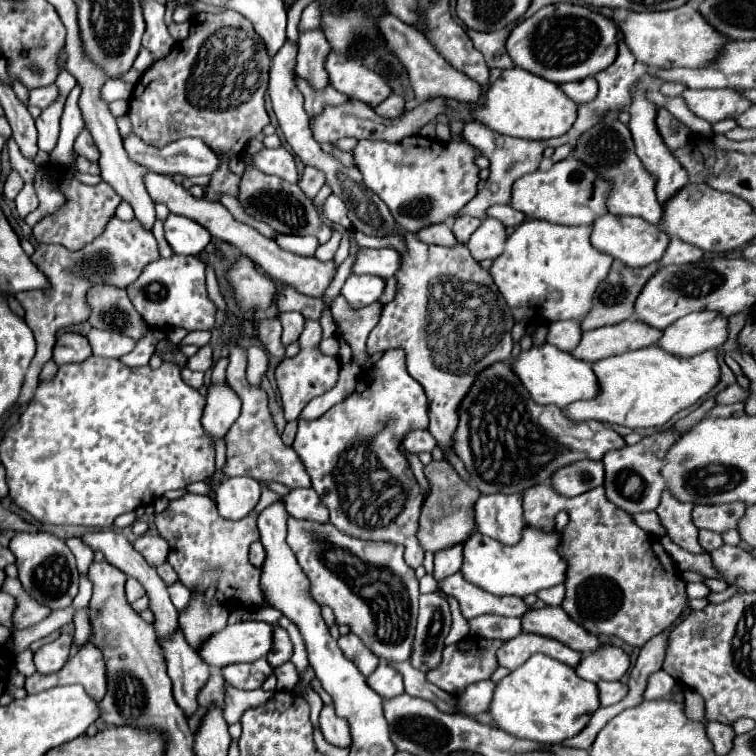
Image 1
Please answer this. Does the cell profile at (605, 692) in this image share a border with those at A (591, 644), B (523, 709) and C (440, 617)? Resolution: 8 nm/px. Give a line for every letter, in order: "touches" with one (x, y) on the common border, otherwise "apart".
A: apart
B: touches (598, 695)
C: apart

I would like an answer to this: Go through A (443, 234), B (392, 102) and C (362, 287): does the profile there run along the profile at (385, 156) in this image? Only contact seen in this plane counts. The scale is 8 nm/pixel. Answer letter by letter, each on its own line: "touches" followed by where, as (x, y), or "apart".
A: touches (432, 224)
B: apart
C: apart

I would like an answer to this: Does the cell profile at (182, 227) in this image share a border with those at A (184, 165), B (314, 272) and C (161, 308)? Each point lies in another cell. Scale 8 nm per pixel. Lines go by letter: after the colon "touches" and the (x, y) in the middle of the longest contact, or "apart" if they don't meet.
A: apart
B: touches (196, 222)
C: touches (183, 254)

